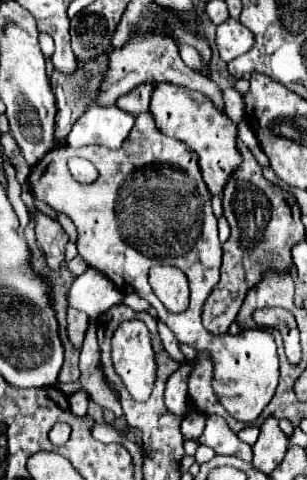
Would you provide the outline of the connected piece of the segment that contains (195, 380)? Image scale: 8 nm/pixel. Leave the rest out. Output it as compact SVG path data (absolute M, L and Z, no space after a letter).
M211 360L199 362L193 370L193 374L189 376L189 382L187 382L189 384L187 394L193 398L189 402L193 402L195 408L201 414L219 414L219 416L223 416L233 432L241 431L245 424L231 418L229 412L219 404L219 398L217 398L215 390L211 388L211 380L213 380L213 362Z

